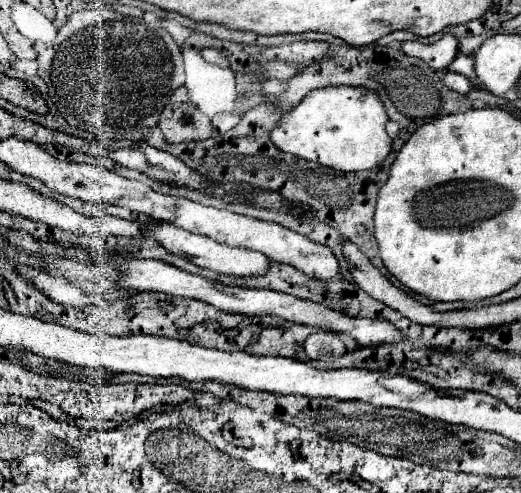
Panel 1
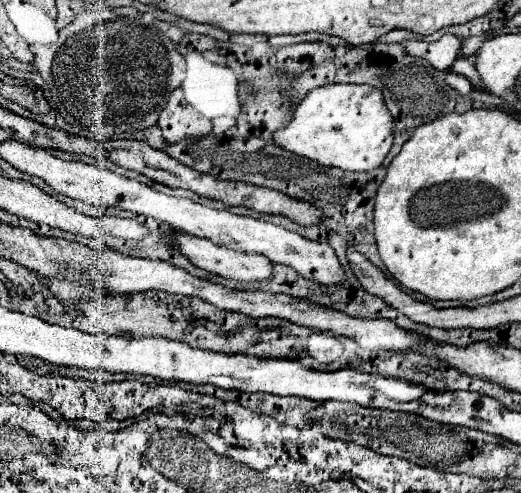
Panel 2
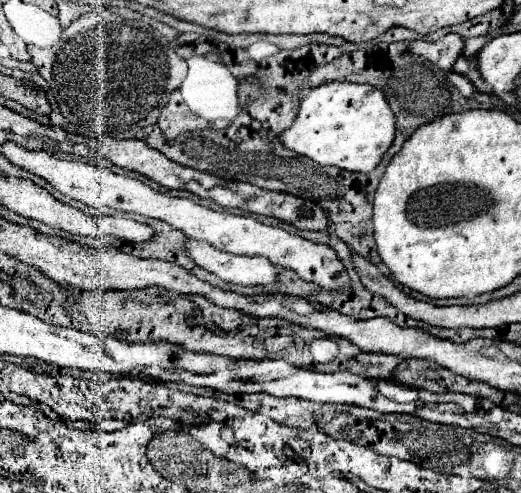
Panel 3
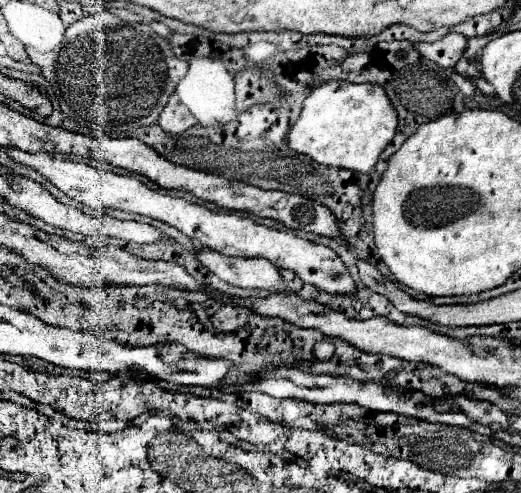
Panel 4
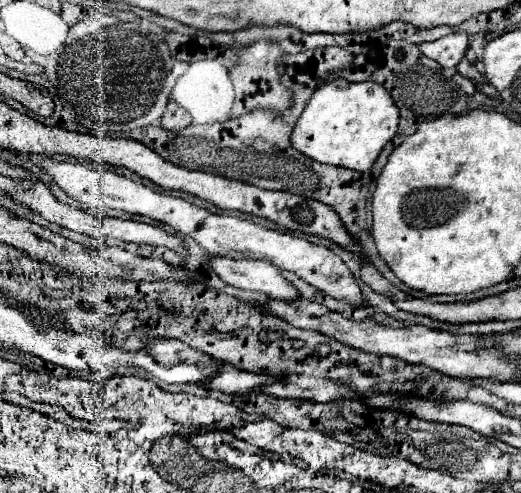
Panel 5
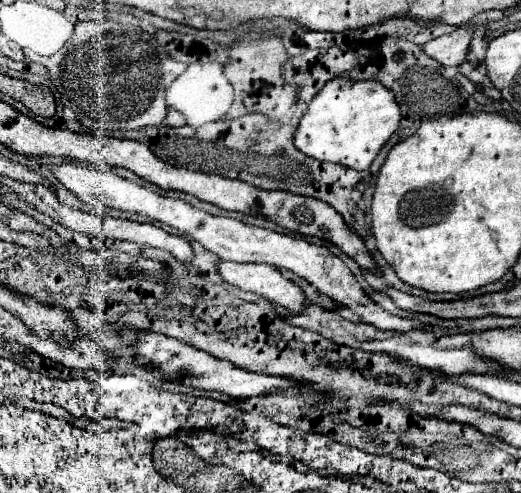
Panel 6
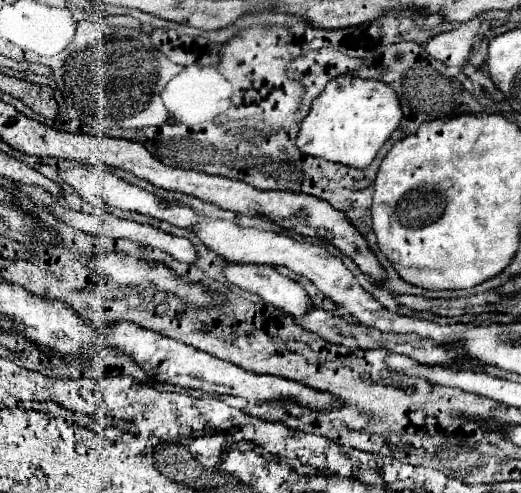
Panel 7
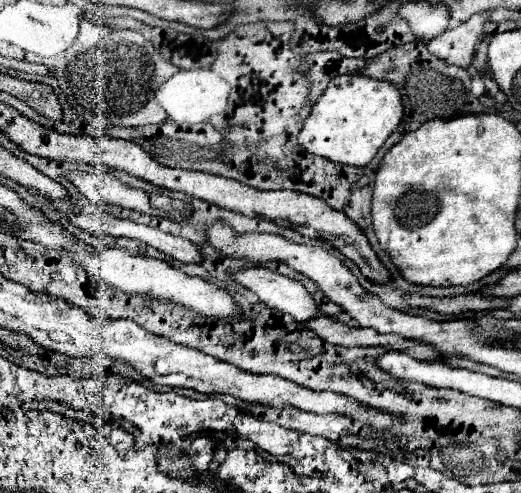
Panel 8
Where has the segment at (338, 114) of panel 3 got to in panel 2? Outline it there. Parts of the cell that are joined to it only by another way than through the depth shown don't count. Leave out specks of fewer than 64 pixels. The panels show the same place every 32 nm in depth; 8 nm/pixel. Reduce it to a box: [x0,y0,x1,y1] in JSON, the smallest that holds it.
[274,84,394,172]

